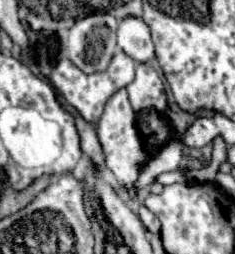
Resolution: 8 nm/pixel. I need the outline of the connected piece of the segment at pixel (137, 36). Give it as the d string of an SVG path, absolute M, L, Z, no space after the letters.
M123 17L117 29L117 45L135 61L151 61L155 57L149 25L141 17Z

